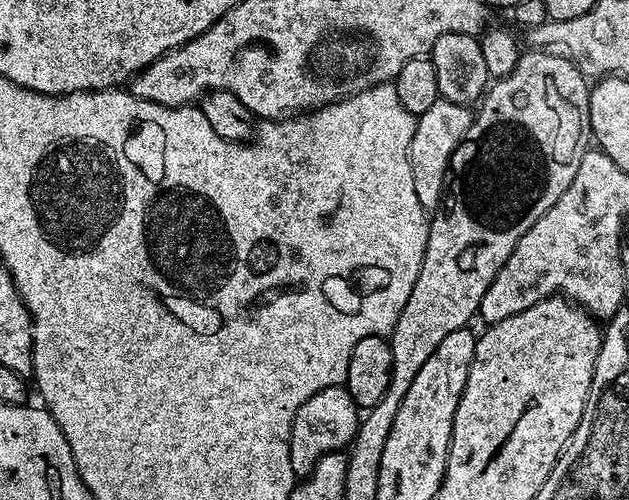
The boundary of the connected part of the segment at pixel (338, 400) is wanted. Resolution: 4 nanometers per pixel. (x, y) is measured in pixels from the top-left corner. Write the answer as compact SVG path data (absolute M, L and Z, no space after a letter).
M344 385L323 388L311 396L295 412L295 420L289 437L291 468L294 475L304 476L315 468L315 464L324 454L344 451L357 435L359 407Z

